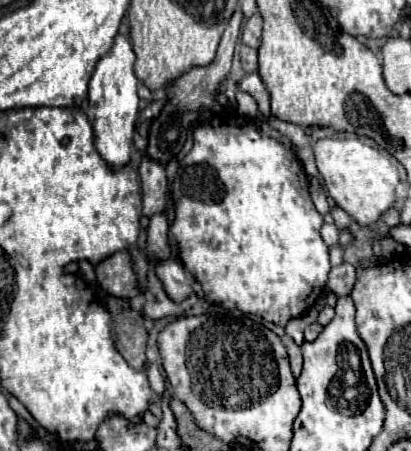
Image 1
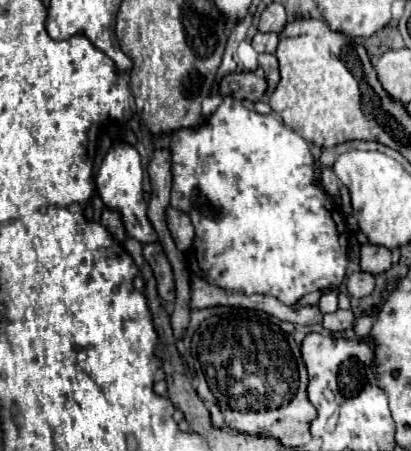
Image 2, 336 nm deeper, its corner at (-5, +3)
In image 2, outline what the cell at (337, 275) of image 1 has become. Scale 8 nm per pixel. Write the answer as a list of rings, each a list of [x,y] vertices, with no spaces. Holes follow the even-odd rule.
[[[353,272],[353,274],[347,276],[345,286],[347,286],[349,296],[363,298],[363,296],[367,296],[367,294],[373,292],[373,288],[375,288],[375,276],[369,274],[369,272]]]

